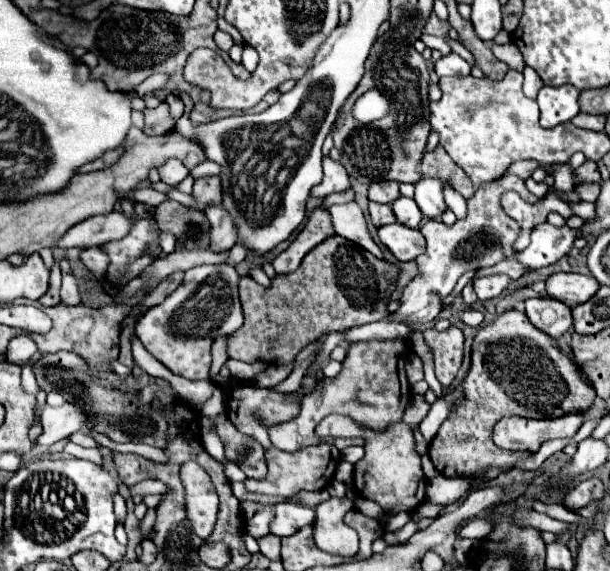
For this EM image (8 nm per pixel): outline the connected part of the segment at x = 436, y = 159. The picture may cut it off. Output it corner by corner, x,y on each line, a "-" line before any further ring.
438,145
434,151
424,153
422,159
422,175
428,177
438,177
442,181
450,181
454,189
462,197
472,197
474,195
474,185
470,183
470,177
446,155
446,151

